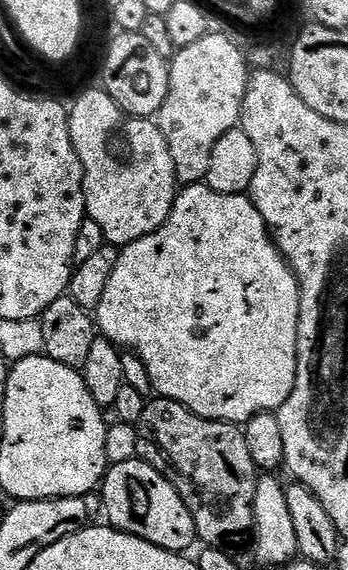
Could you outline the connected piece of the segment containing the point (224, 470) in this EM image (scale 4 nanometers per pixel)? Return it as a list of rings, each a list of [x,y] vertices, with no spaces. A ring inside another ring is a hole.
[[[160,399],[153,407],[151,404],[147,419],[153,437],[168,450],[177,469],[189,475],[193,485],[220,506],[225,529],[244,531],[248,527],[249,530],[256,522],[254,499],[260,475],[248,444],[247,430],[224,419],[207,419],[176,399]]]

